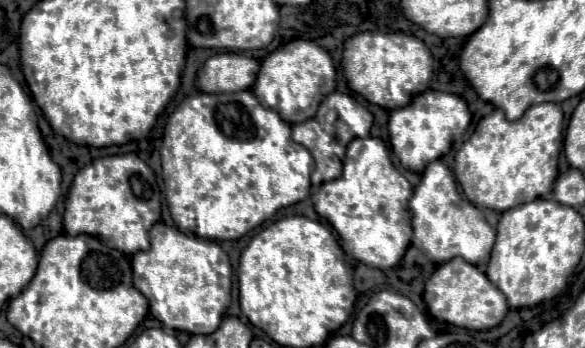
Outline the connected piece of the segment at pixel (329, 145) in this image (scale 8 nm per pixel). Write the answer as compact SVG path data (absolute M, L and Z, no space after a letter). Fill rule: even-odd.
M323 99L323 101L320 104L321 106L318 109L318 112L314 118L311 118L309 120L305 120L305 122L301 122L301 124L295 124L293 126L293 140L297 142L297 144L303 144L309 152L311 152L311 156L315 158L315 170L313 170L313 174L311 174L311 182L313 182L313 188L319 188L323 182L327 182L327 180L335 180L337 176L340 176L342 174L342 169L343 169L343 158L345 157L346 149L345 145L348 141L352 140L357 136L341 118L339 118L339 114L337 114L337 110L335 110L335 106L333 104L329 104L329 100ZM329 111L335 111L337 118L335 121L335 130L336 131L331 131L328 132L324 129L323 127L323 122L325 120L325 116Z

